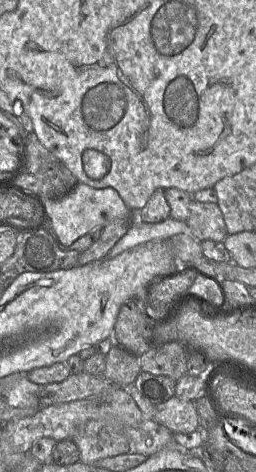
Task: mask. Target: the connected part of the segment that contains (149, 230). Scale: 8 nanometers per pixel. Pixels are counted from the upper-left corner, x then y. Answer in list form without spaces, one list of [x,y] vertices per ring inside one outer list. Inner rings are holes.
[[[133,212],[128,232],[103,259],[112,259],[124,251],[151,241],[169,240],[177,234],[191,235],[191,229],[185,222],[170,217],[159,223],[143,223],[138,220],[137,212]]]

